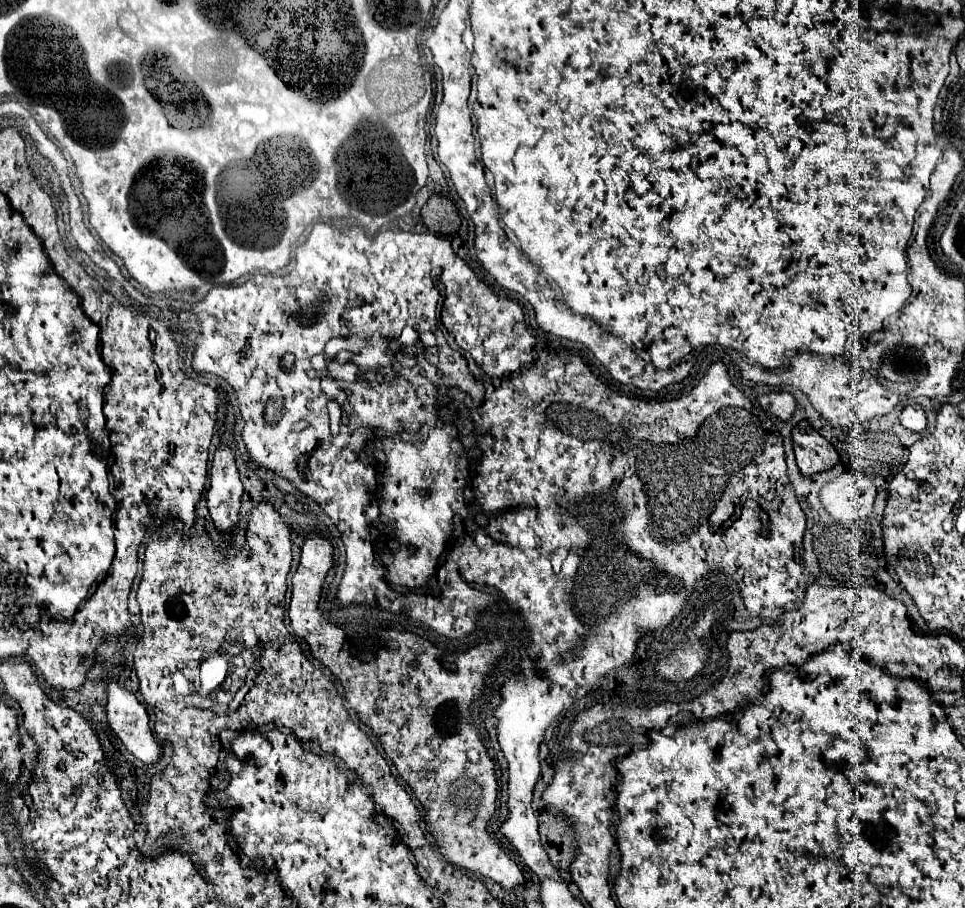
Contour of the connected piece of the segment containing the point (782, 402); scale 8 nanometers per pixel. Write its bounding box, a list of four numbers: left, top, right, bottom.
[757,391,795,421]

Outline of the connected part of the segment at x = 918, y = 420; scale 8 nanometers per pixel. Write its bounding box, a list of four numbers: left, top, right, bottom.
[899,405,927,431]

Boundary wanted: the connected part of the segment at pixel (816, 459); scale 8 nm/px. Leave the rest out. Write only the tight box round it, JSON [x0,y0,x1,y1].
[793,421,839,475]

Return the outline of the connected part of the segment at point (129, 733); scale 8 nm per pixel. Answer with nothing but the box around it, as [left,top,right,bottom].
[107,681,161,763]

